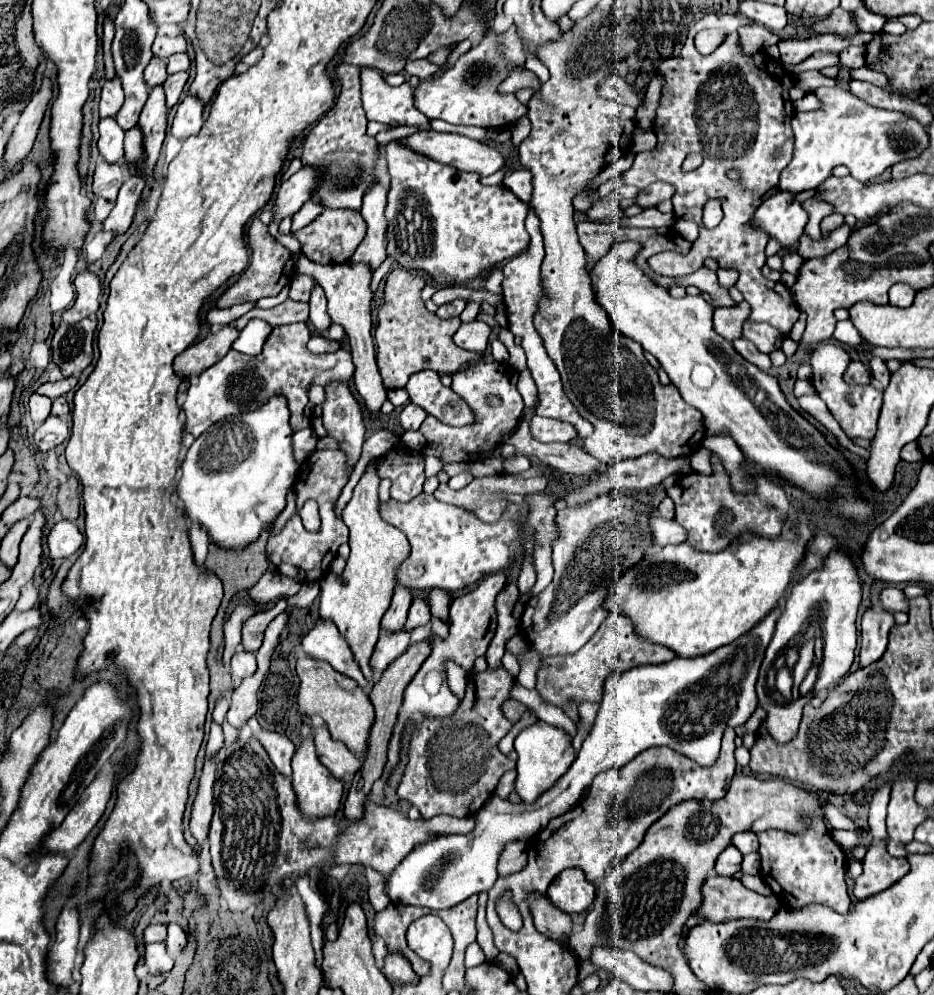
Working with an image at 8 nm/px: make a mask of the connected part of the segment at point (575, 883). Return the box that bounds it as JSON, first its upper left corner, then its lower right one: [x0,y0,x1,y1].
[547,868,595,914]

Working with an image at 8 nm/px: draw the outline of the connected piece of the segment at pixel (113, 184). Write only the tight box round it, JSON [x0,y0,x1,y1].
[93,162,125,202]

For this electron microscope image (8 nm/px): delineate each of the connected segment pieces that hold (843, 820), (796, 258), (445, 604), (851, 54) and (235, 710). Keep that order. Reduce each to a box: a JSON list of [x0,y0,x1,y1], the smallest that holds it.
[[823,802,855,830],[782,250,803,274],[428,588,451,626],[841,46,865,68],[227,614,287,726]]

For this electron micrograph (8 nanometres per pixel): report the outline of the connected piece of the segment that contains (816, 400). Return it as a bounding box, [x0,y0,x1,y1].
[799,396,869,458]

